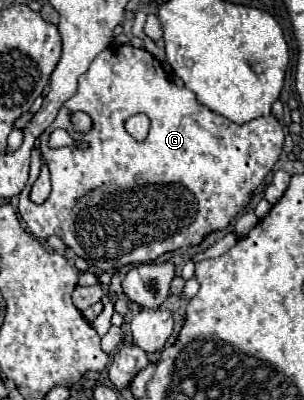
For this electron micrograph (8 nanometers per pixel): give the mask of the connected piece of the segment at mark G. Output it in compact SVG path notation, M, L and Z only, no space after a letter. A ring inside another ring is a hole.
M111 45L101 51L89 71L79 77L77 93L61 107L57 119L43 137L39 137L39 153L51 171L53 189L49 199L43 205L35 205L29 195L21 195L19 213L37 239L45 241L51 235L59 235L67 247L101 271L113 271L133 263L149 263L181 247L201 245L207 235L223 231L231 219L247 207L253 191L277 163L281 149L283 127L275 115L237 125L201 105L189 89L173 85L161 63L145 49ZM73 111L85 111L91 117L91 131L81 133L73 129ZM137 113L145 113L151 119L149 135L141 143L137 143L123 127L125 119ZM57 127L65 129L73 139L89 141L89 149L51 149L47 145L49 135Z

